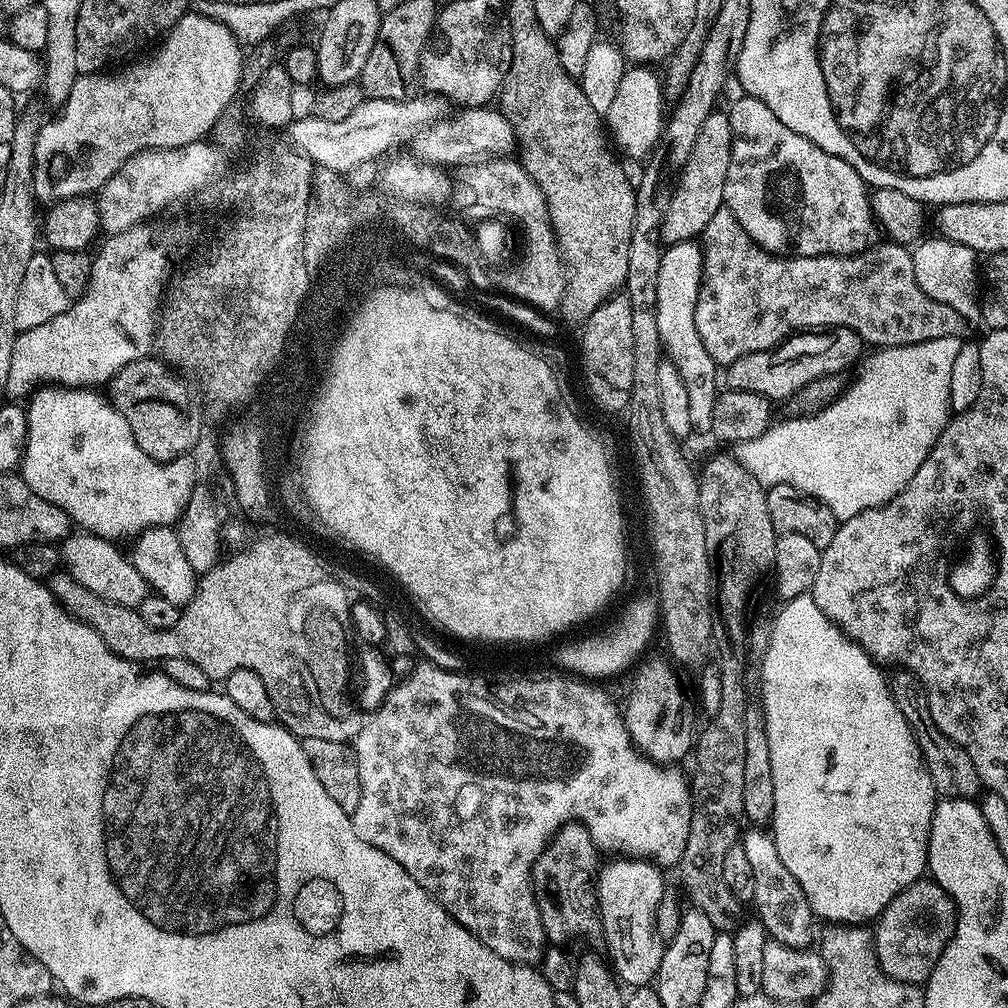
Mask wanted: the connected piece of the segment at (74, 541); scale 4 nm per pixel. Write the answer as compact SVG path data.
M73 531L59 545L63 571L82 582L86 590L94 590L98 598L118 602L127 608L139 609L140 603L150 594L150 586L144 581L142 574L138 574L131 559L125 553L123 556L116 548L119 547L113 541L96 536L93 532Z

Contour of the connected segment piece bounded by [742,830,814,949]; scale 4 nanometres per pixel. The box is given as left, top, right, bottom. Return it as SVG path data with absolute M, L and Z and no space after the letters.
M745 831L743 833L742 843L746 850L746 858L749 859L750 867L754 873L754 898L751 903L756 907L755 919L765 928L771 939L782 942L791 948L811 949L814 944L814 936L812 940L814 913L806 894L802 894L802 886L798 886L798 878L794 878L794 874L790 874L790 870L786 870L786 865L782 862L782 854L778 854L778 846L767 831L750 831L754 832Z

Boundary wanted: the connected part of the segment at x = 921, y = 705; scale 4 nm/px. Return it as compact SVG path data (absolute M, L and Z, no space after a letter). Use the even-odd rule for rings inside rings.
M903 670L897 671L895 675L896 677L891 677L890 680L892 697L898 710L902 710L906 722L912 727L913 734L916 735L916 745L920 748L924 764L928 768L937 793L944 798L979 797L982 785L978 770L974 766L974 762L970 762L970 754L966 754L966 750L962 750L952 740L948 740L946 734L942 734L942 730L938 730L938 726L934 726L934 718L930 718L926 690L920 679L912 672Z

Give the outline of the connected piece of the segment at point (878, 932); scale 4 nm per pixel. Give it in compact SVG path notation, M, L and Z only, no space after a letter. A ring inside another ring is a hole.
M921 878L906 886L874 924L880 968L896 981L917 986L927 983L938 958L956 933L957 915L952 896L935 880Z

